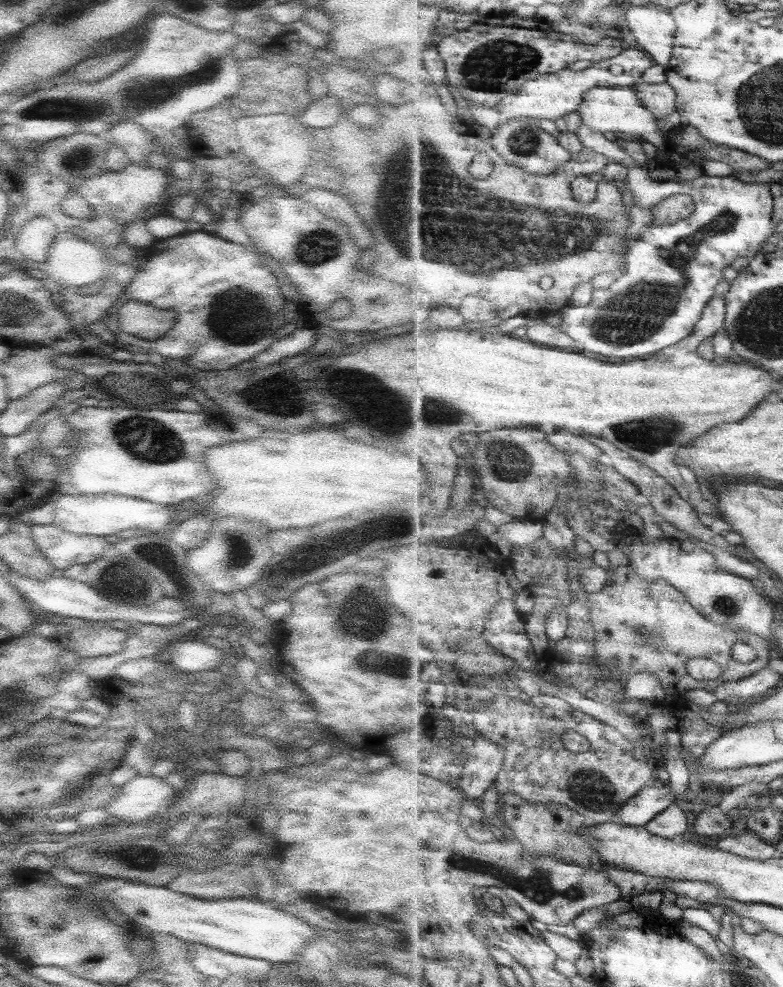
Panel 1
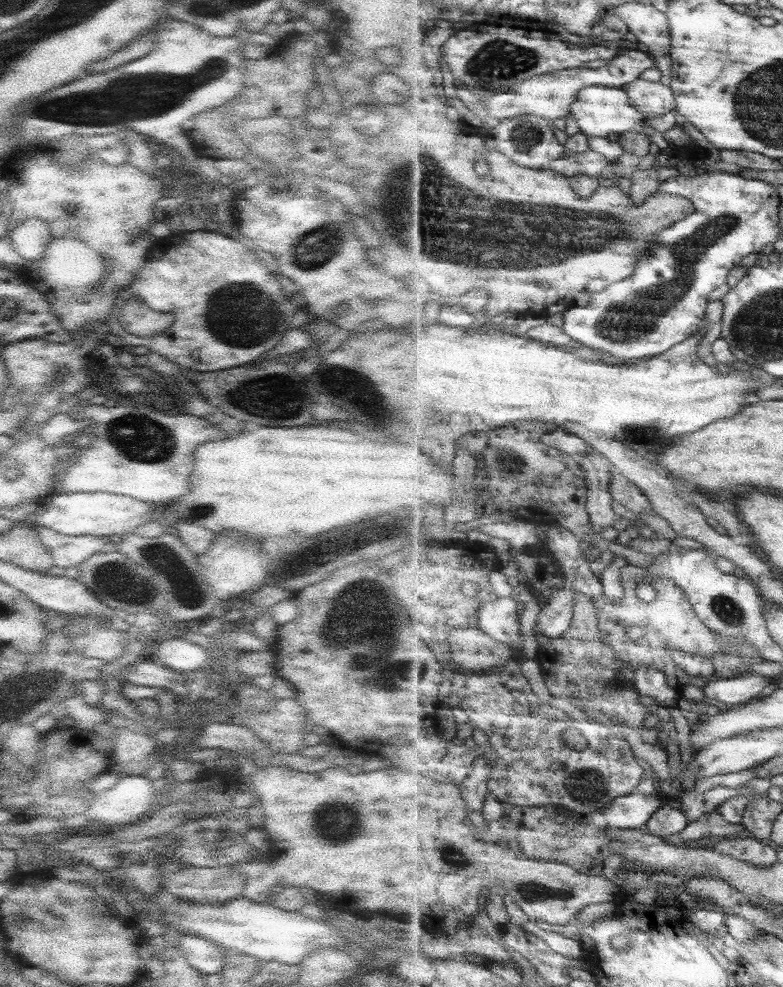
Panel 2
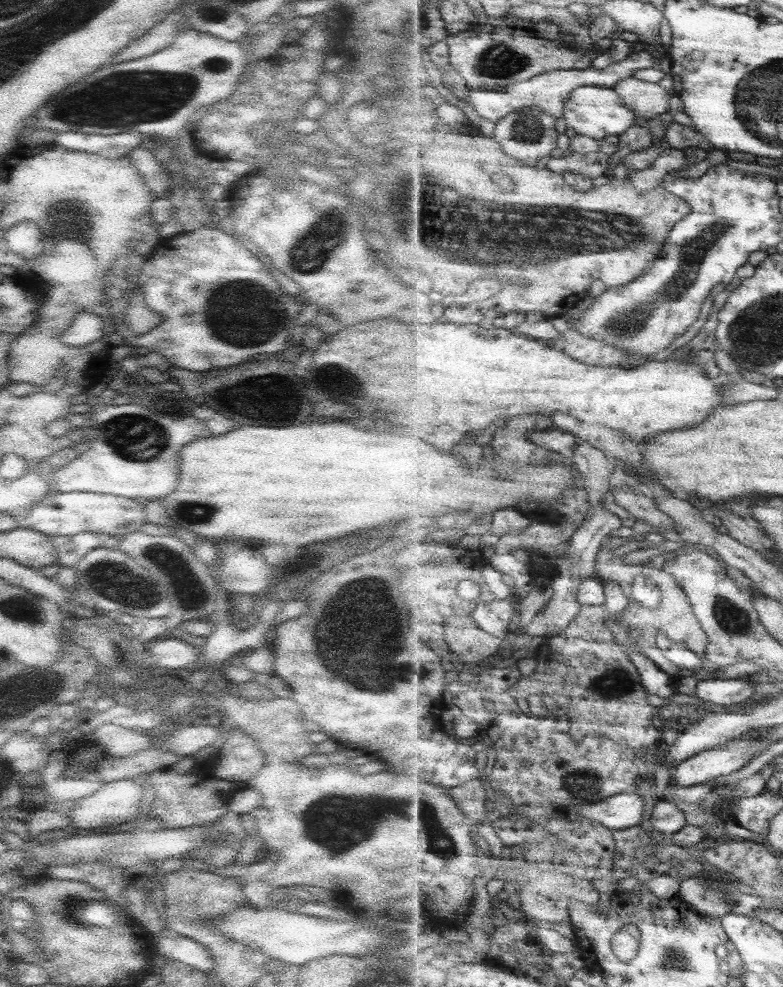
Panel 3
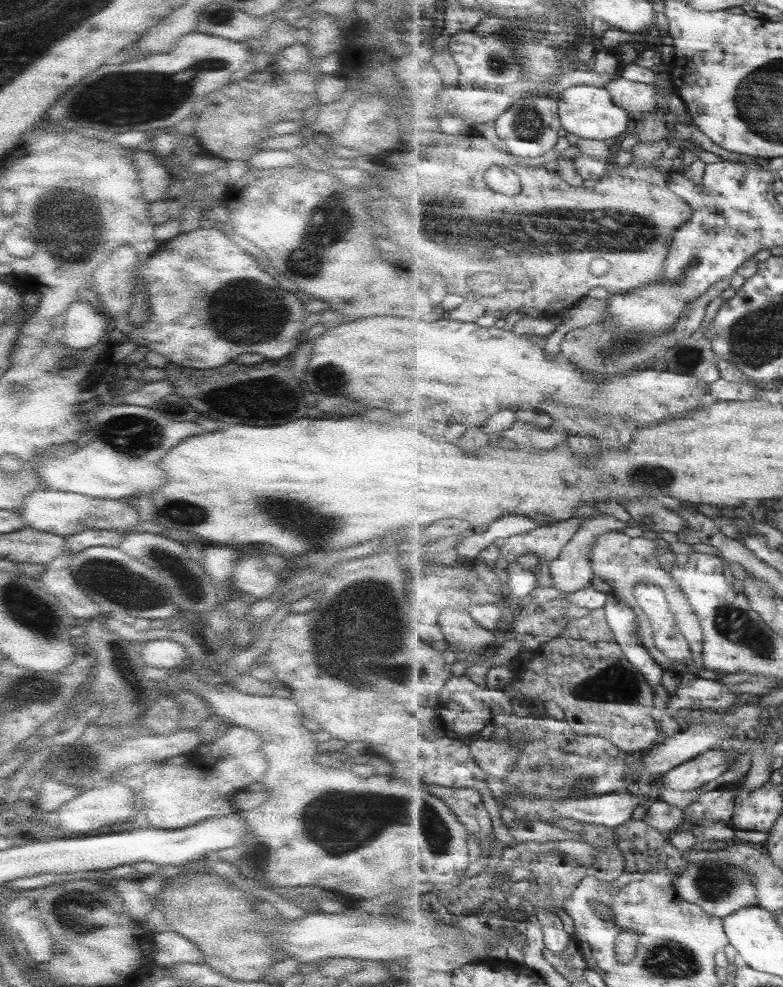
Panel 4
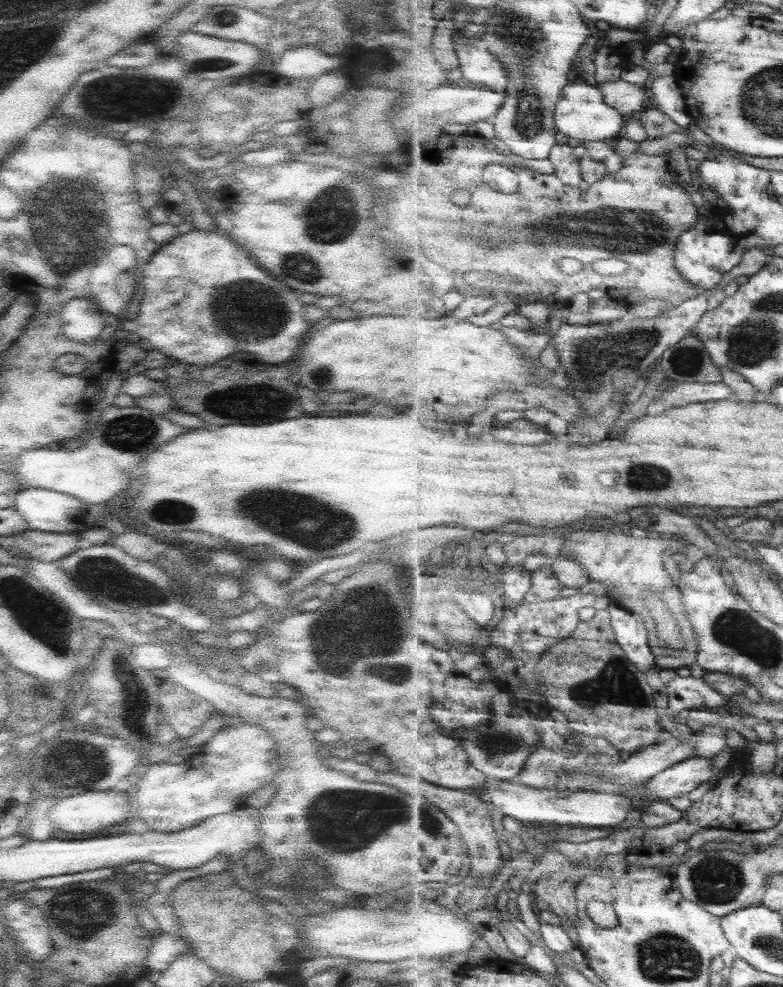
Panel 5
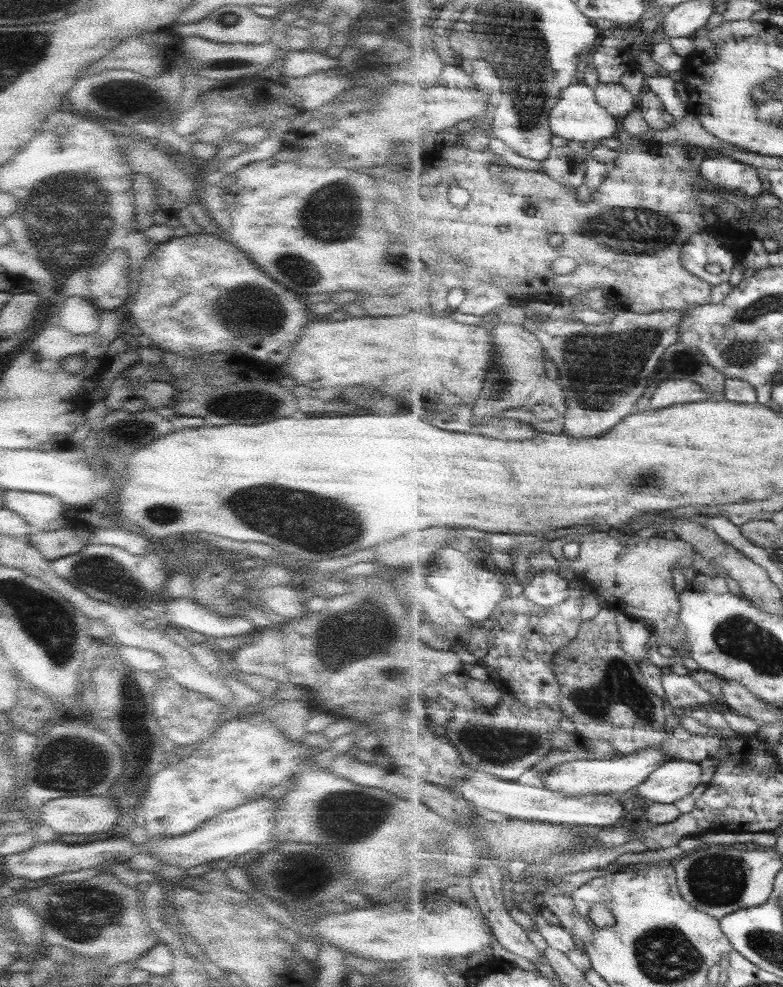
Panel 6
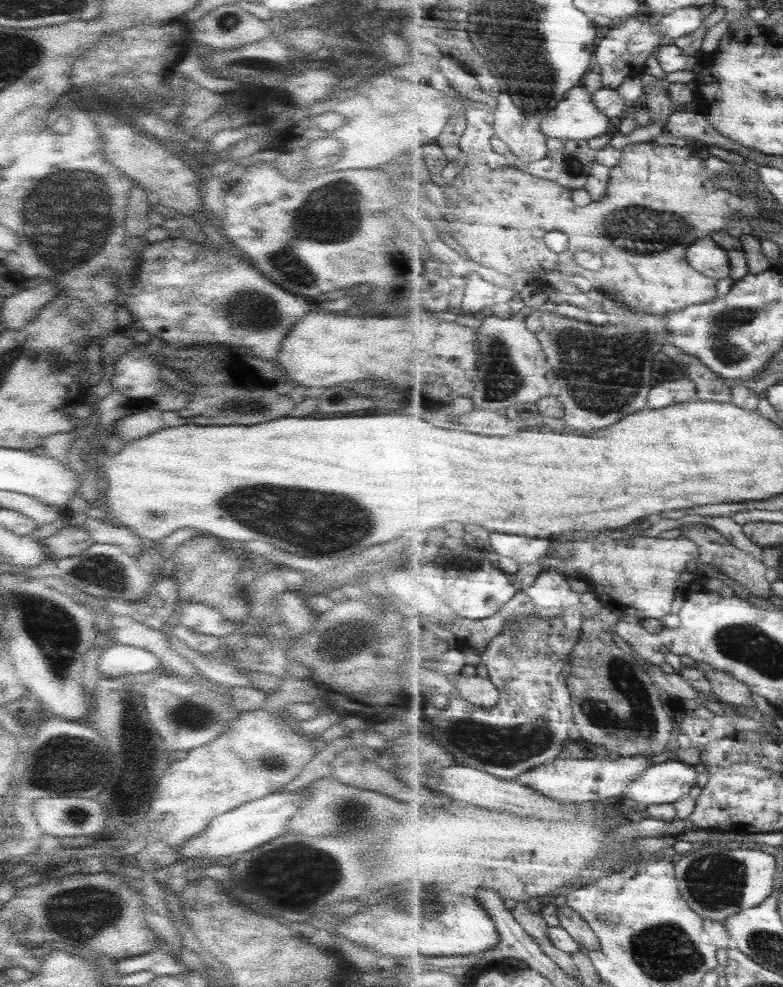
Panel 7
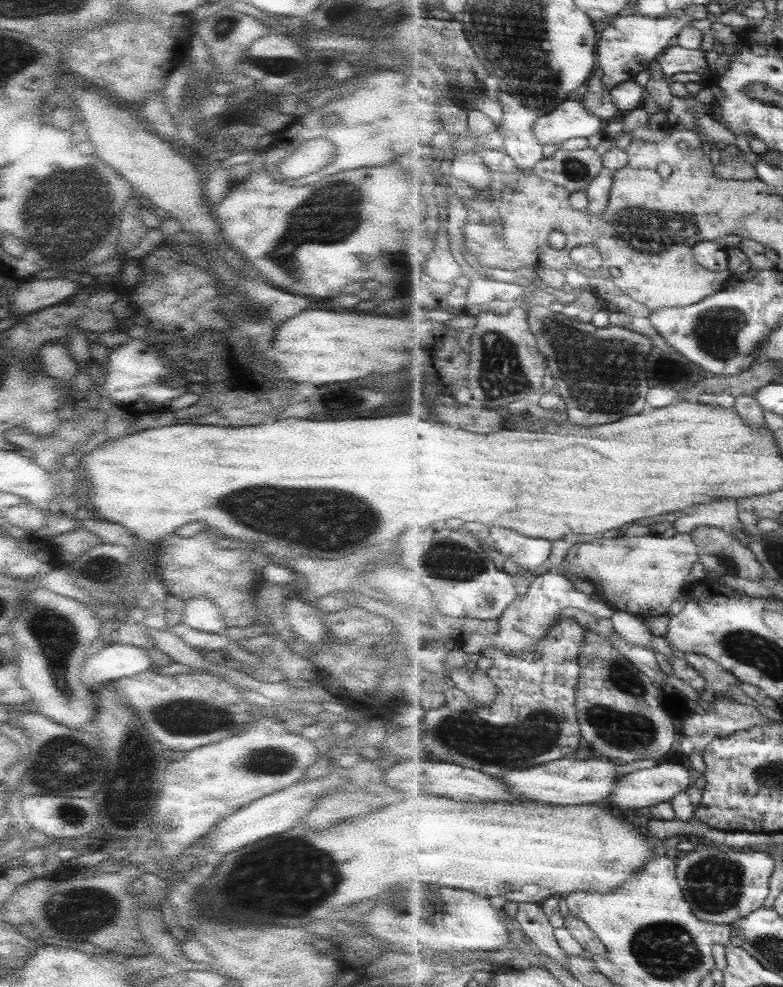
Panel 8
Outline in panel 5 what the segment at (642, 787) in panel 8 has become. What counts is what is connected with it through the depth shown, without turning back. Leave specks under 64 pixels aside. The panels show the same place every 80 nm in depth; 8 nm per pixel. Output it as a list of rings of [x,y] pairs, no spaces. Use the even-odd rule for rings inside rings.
[[[695,757],[675,764],[650,778],[645,785],[645,792],[653,793],[659,800],[668,802],[669,798],[674,796],[689,794],[715,774],[711,759]]]

